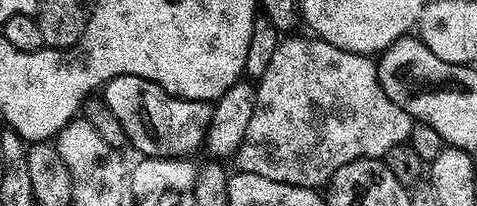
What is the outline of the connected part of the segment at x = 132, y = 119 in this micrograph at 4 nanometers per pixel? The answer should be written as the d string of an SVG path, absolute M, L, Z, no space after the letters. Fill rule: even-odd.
M120 75L106 82L104 99L108 103L108 107L112 107L116 119L120 119L120 127L124 127L127 142L131 146L135 145L142 157L185 158L190 155L186 153L192 152L193 149L203 148L206 134L210 132L210 120L214 114L214 105L211 102L174 97L156 83L152 83L148 79L140 79L136 75Z

